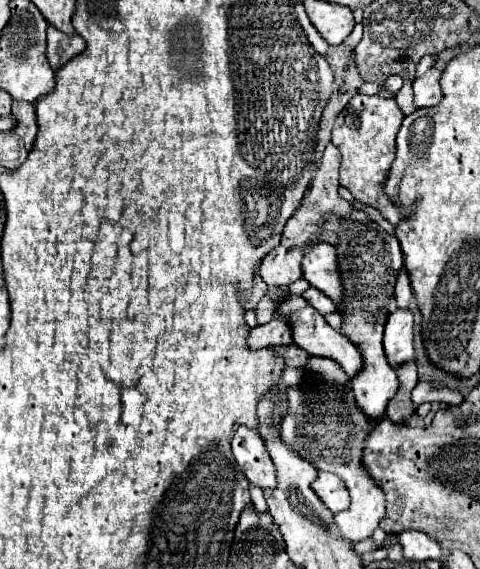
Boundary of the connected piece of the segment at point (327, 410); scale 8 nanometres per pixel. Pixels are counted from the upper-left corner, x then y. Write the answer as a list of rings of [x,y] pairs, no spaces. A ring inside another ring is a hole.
[[[313,356],[307,364],[307,370],[315,372],[321,380],[321,386],[317,392],[307,392],[303,394],[297,388],[289,388],[289,416],[283,422],[283,436],[293,448],[313,462],[319,470],[333,472],[337,474],[349,494],[351,494],[351,506],[349,510],[335,514],[335,524],[341,532],[343,540],[349,540],[351,544],[367,540],[373,530],[379,526],[381,518],[385,516],[385,496],[379,490],[379,486],[361,470],[361,452],[363,452],[363,440],[371,432],[375,424],[365,420],[361,410],[355,404],[345,404],[339,388],[349,384],[349,378],[345,372],[335,364],[333,360]],[[339,386],[339,388],[337,388]]]

